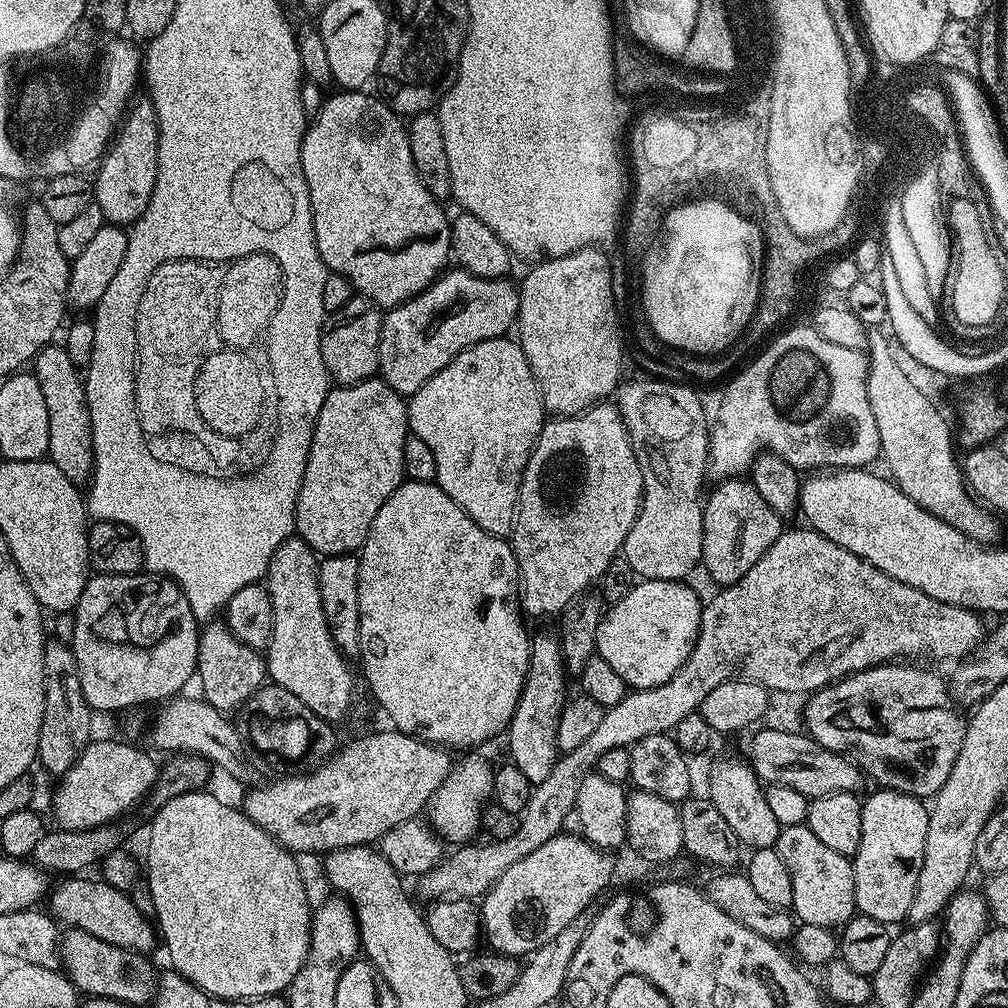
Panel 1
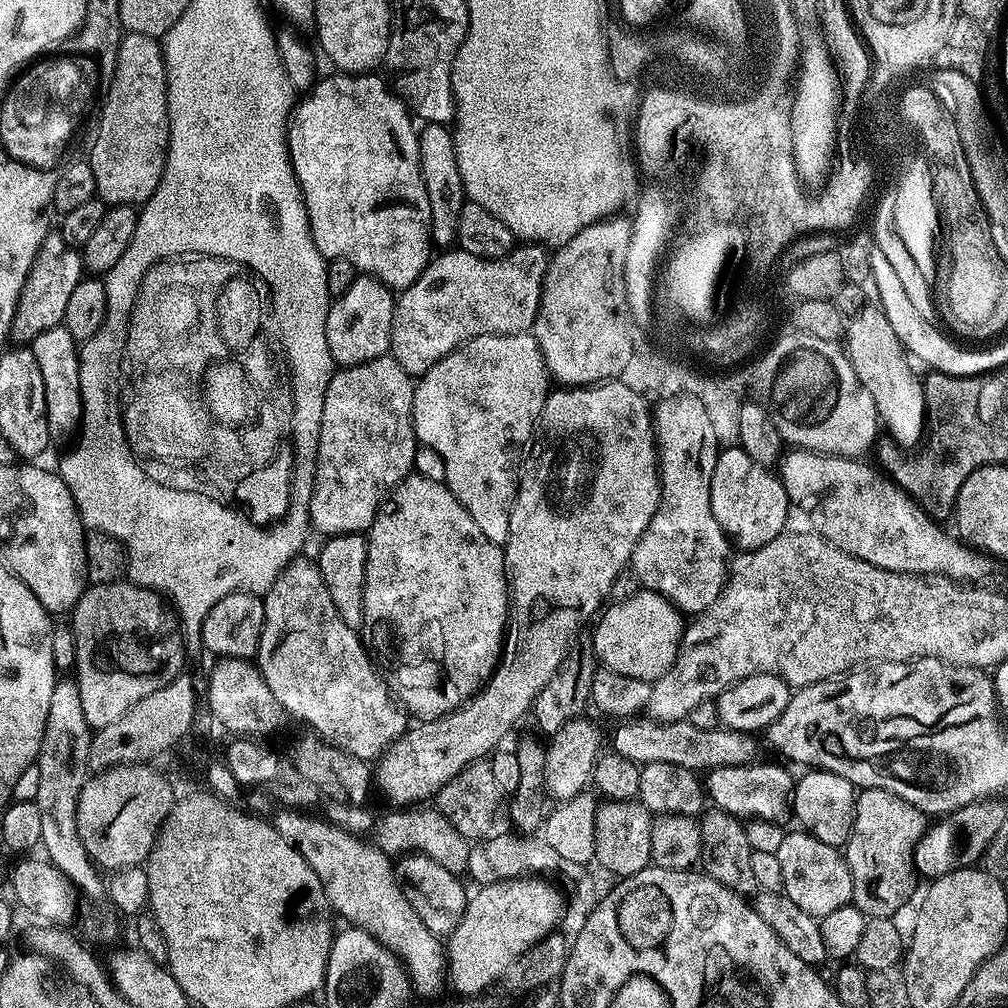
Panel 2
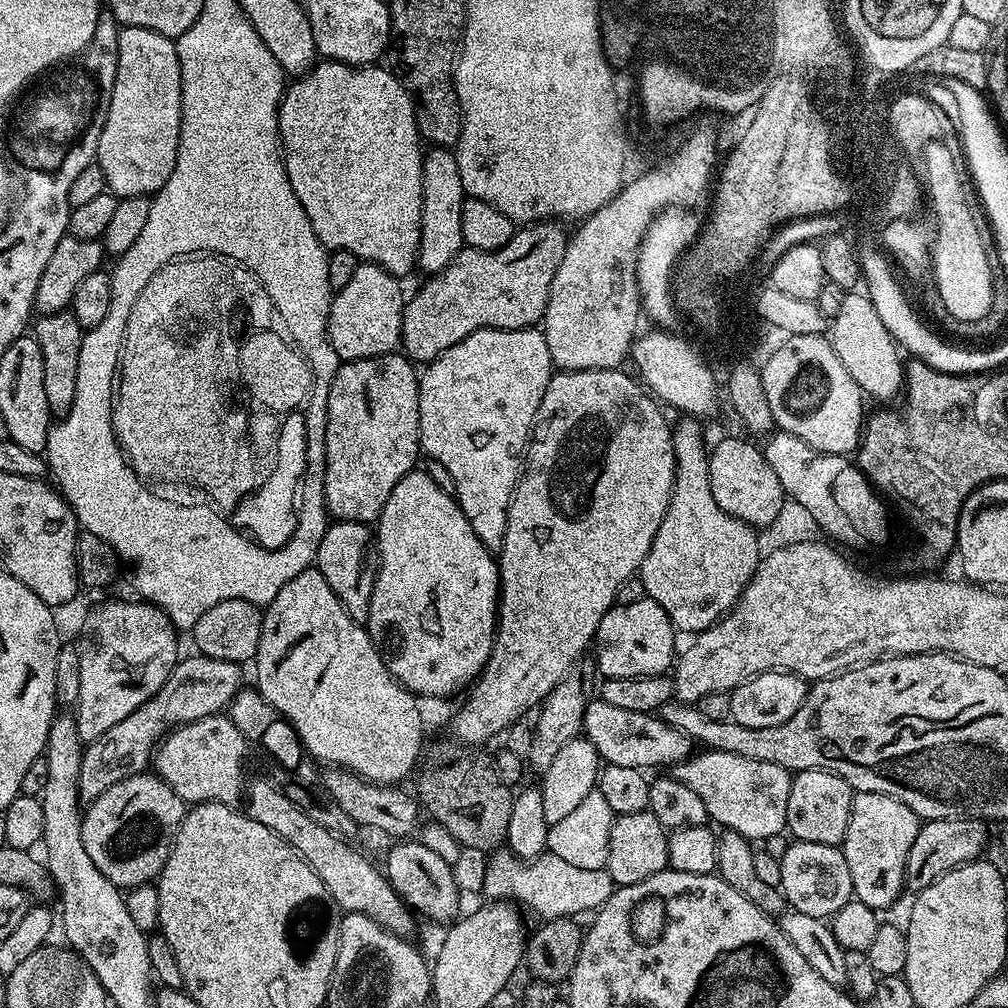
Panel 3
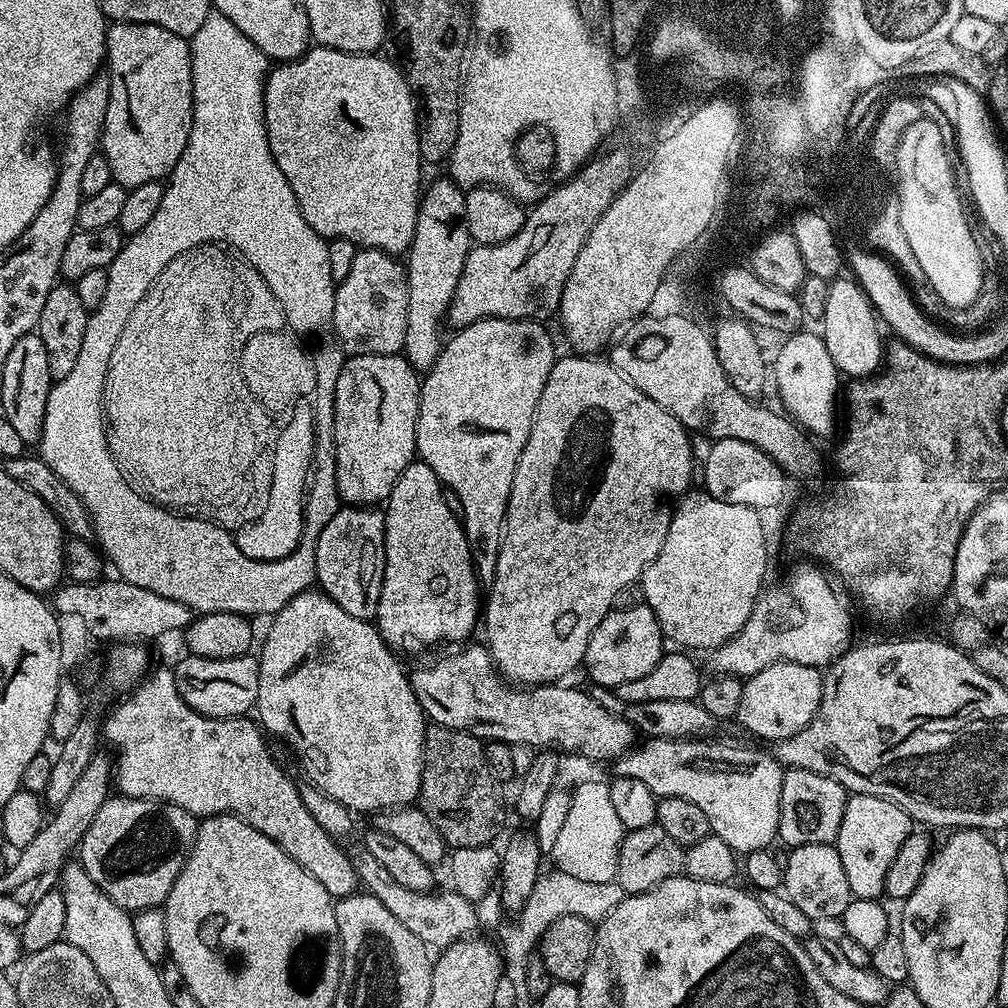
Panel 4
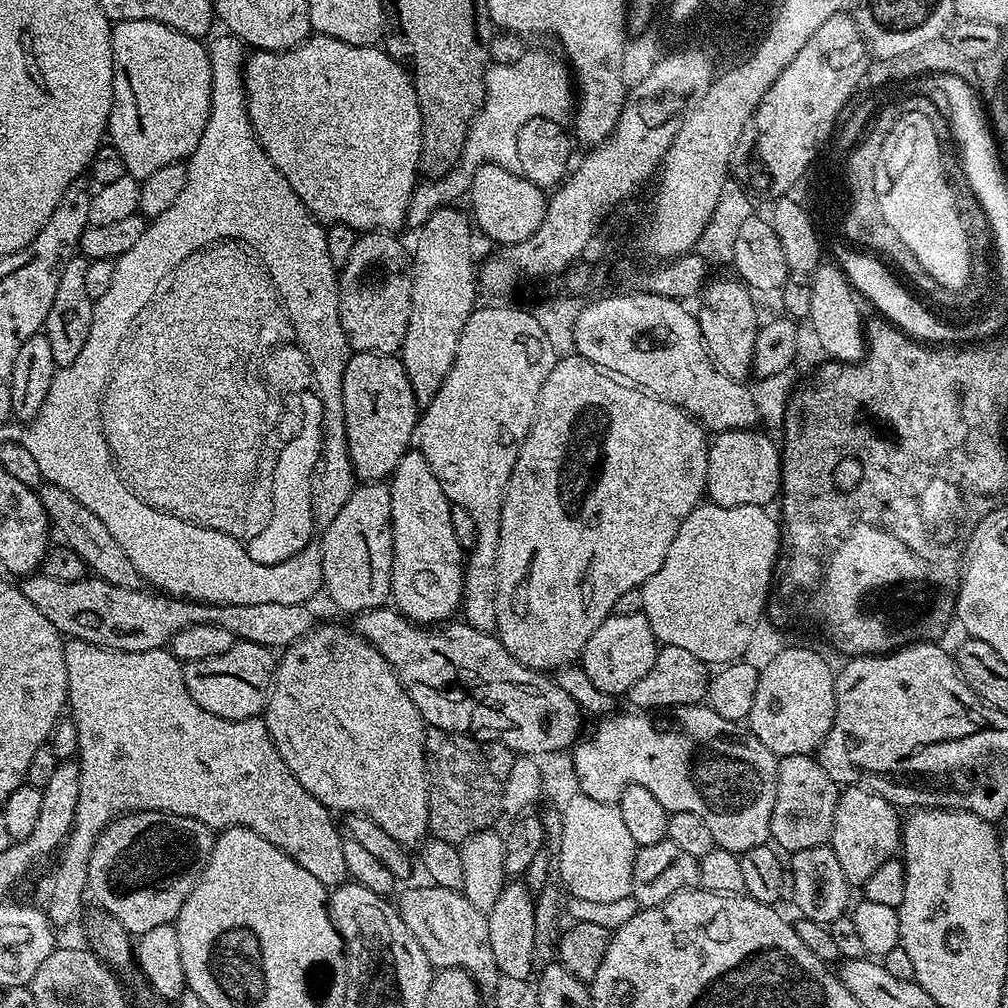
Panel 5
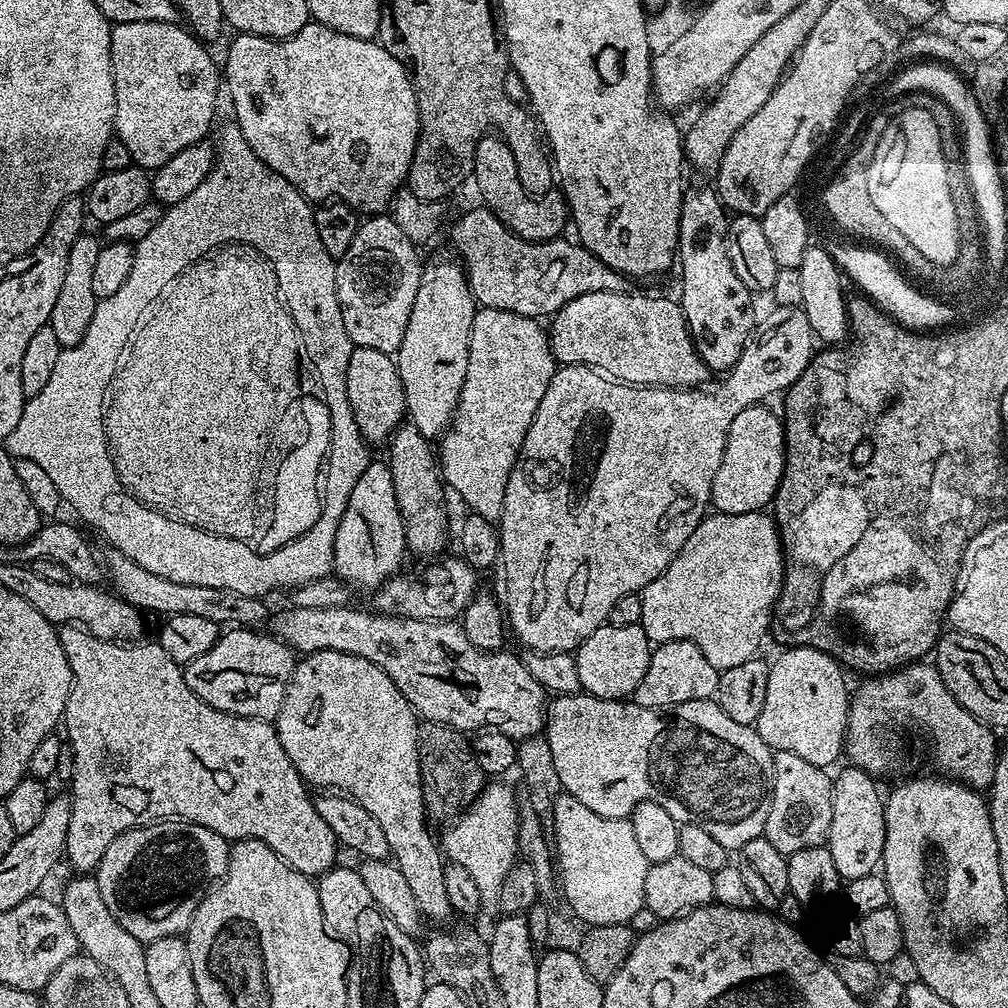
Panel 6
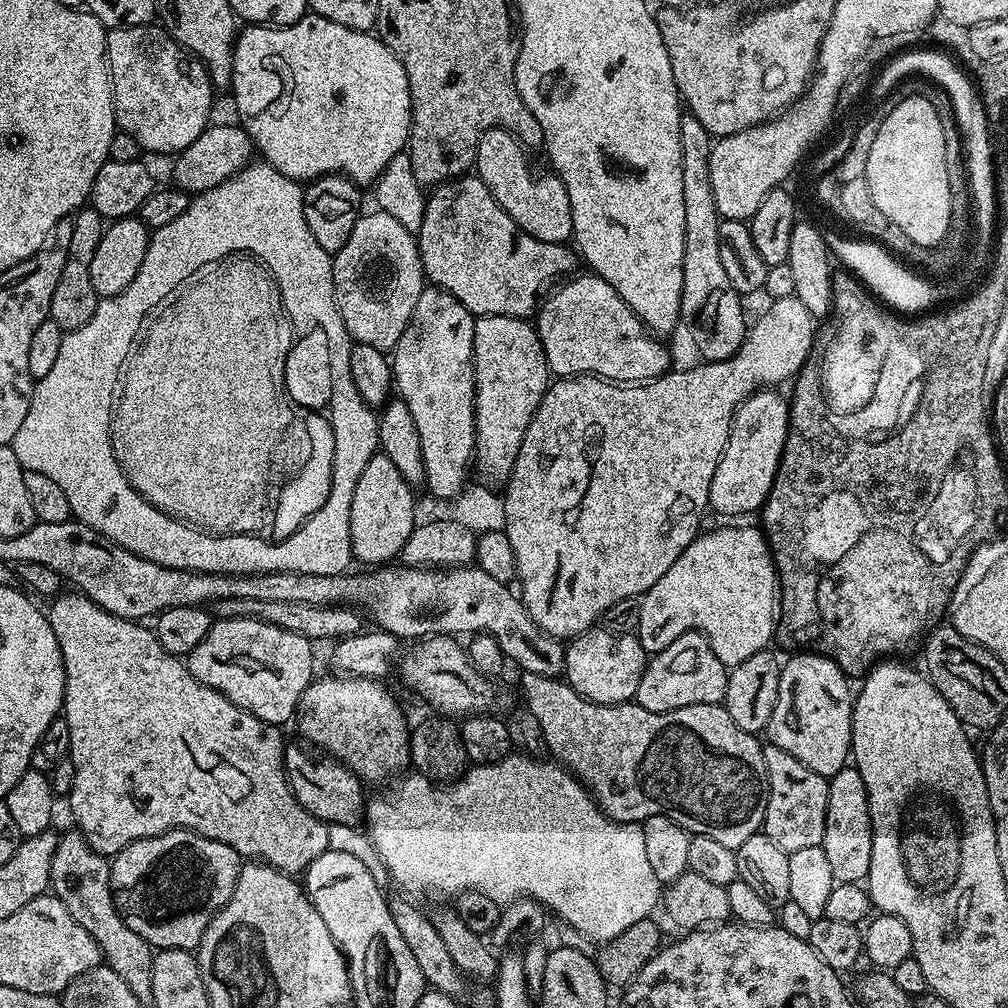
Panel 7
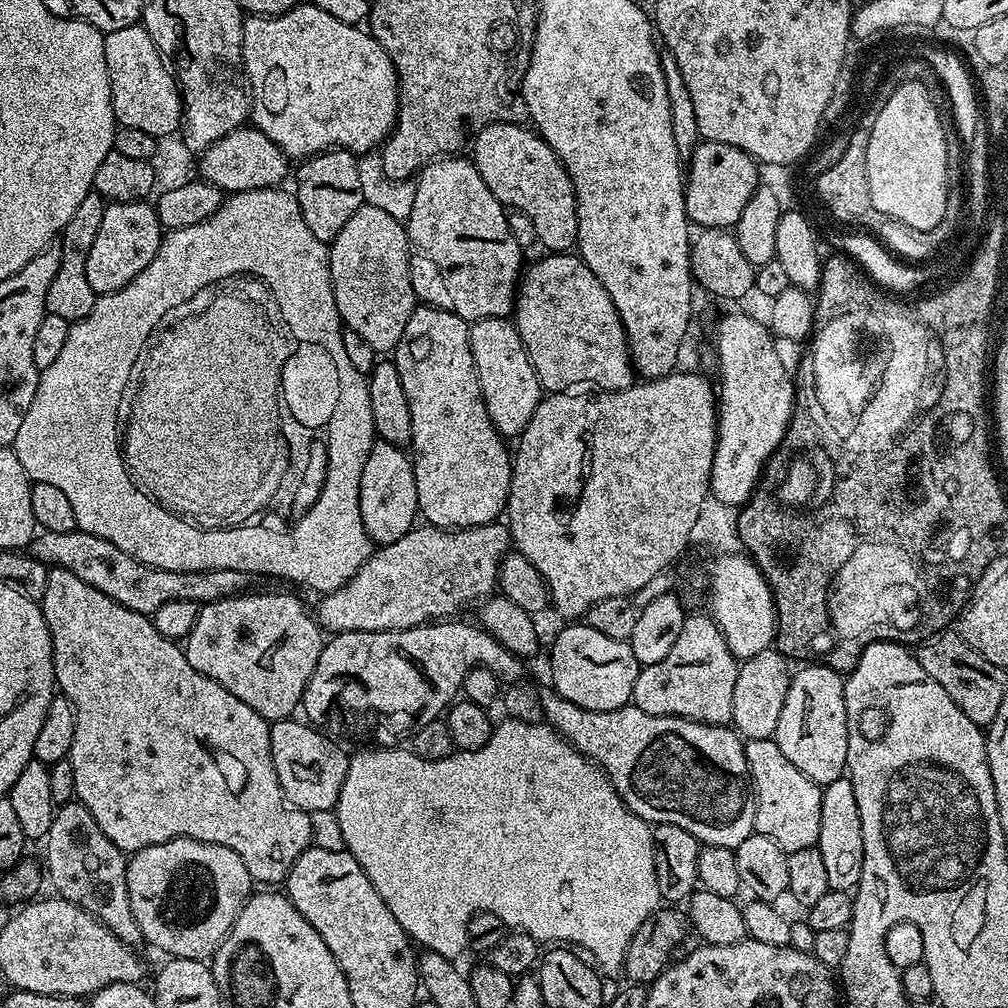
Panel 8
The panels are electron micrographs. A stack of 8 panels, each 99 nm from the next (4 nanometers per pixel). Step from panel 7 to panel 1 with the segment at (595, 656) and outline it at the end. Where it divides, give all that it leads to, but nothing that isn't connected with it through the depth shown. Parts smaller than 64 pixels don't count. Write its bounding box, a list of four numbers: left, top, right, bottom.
[596,579,702,689]

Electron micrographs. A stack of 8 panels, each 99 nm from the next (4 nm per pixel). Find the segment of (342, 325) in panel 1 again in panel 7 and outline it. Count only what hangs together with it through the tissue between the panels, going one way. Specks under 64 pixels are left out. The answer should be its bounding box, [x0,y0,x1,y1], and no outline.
[332,210,426,354]

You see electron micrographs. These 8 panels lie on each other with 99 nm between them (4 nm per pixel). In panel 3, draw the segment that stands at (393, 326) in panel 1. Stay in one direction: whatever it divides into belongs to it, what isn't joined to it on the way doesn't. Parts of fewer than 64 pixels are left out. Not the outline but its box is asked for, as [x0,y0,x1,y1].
[400,222,570,362]

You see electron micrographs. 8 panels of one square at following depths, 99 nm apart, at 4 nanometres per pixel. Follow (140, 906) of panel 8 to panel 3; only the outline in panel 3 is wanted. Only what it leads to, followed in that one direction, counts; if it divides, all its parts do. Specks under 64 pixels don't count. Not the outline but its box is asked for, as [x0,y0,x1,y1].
[80,776,185,890]

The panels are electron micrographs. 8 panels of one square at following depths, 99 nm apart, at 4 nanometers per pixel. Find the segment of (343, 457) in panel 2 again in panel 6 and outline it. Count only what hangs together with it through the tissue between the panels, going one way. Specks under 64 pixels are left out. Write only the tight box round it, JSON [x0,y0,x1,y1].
[346,347,406,445]

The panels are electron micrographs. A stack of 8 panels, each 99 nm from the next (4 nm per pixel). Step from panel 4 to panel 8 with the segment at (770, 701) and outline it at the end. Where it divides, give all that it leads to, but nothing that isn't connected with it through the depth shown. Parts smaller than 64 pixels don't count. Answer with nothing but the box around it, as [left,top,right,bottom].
[774,662,848,785]

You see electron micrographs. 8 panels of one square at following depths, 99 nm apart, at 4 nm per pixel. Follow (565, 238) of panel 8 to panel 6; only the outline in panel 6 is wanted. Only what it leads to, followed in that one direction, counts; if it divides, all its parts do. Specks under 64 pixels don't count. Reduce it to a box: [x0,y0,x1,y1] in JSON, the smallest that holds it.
[472,134,570,240]

